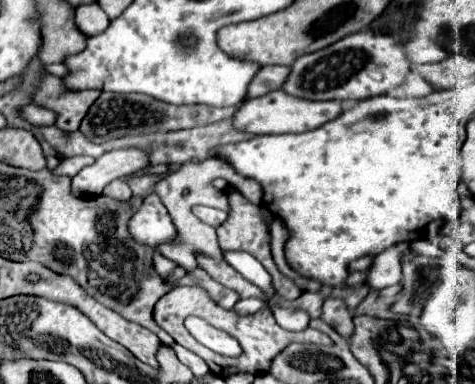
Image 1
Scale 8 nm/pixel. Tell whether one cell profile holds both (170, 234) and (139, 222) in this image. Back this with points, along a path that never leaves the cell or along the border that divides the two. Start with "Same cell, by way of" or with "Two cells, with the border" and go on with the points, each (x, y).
Same cell, by way of (153, 227)

